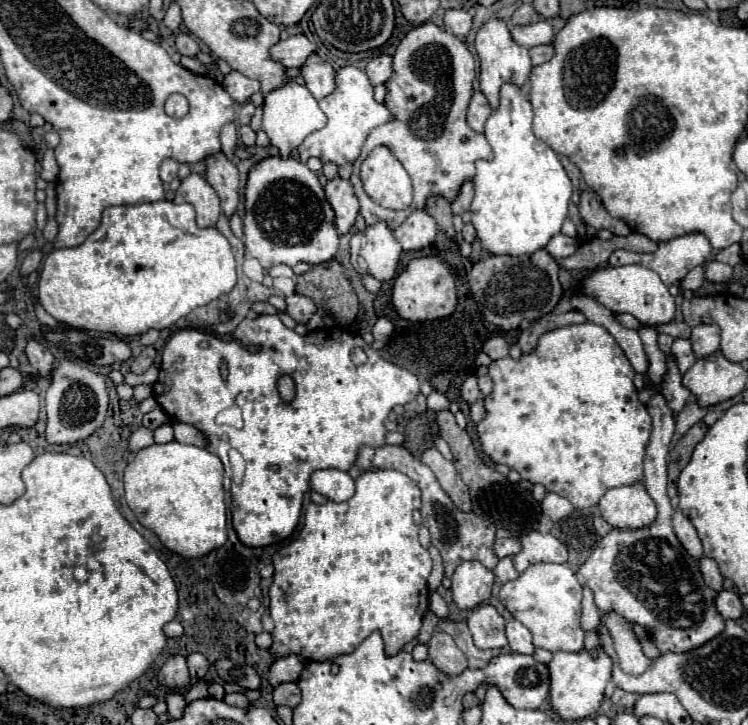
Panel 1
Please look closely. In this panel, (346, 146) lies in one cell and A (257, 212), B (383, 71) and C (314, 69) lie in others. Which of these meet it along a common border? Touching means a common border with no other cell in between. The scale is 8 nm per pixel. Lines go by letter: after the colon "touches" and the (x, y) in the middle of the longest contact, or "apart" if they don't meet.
A: touches (299, 159)
B: touches (367, 77)
C: touches (333, 89)

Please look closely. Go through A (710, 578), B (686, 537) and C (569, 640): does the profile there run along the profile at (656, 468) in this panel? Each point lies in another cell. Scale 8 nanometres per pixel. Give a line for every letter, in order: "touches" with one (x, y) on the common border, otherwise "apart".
A: touches (704, 580)
B: touches (678, 538)
C: touches (578, 579)

